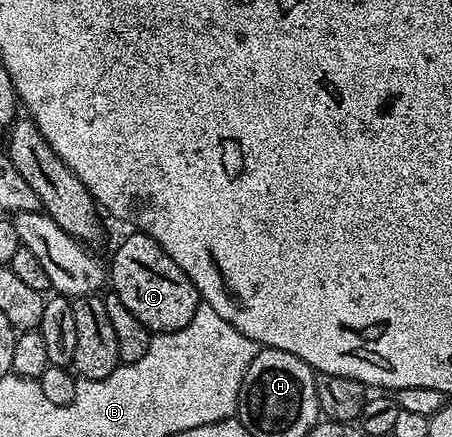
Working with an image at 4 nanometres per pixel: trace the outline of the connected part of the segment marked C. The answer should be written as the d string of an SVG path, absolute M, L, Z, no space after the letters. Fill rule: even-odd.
M132 232L117 248L112 266L110 262L110 286L118 300L122 300L122 304L126 304L126 308L130 308L130 312L142 320L145 328L158 334L172 334L175 330L186 328L202 304L190 276L186 276L186 272L182 272L182 268L178 268L170 256L166 256L158 240L139 232Z

